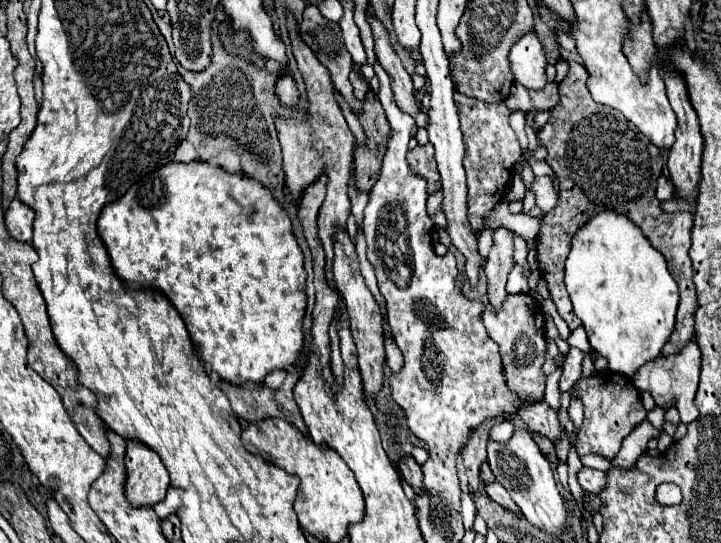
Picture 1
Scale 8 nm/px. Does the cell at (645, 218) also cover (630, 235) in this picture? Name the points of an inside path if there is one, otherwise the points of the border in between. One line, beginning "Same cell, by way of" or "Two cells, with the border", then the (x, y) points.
Two cells, with the border (596, 216), (601, 213), (607, 213), (607, 211), (627, 216), (640, 228), (644, 236), (650, 241), (650, 244), (656, 250), (659, 250), (664, 257)

